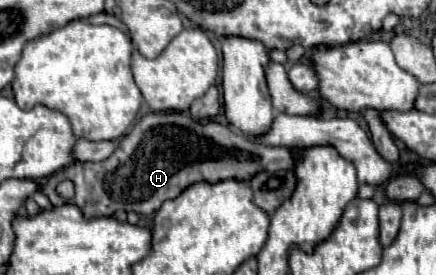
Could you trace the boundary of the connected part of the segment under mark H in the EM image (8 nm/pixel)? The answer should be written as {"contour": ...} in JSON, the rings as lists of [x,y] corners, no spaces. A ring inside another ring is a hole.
{"contour":[[[148,113],[118,143],[118,149],[108,159],[90,165],[76,161],[72,167],[48,177],[44,183],[44,195],[48,195],[54,207],[66,203],[94,205],[90,209],[96,215],[114,215],[118,209],[150,215],[166,199],[174,199],[180,191],[184,191],[184,187],[196,181],[216,183],[228,177],[252,179],[262,171],[294,167],[296,155],[286,147],[266,147],[220,123],[200,123],[188,113]],[[64,179],[76,185],[76,197],[72,201],[66,201],[56,193],[56,185]],[[80,199],[84,199],[84,203]]]}

